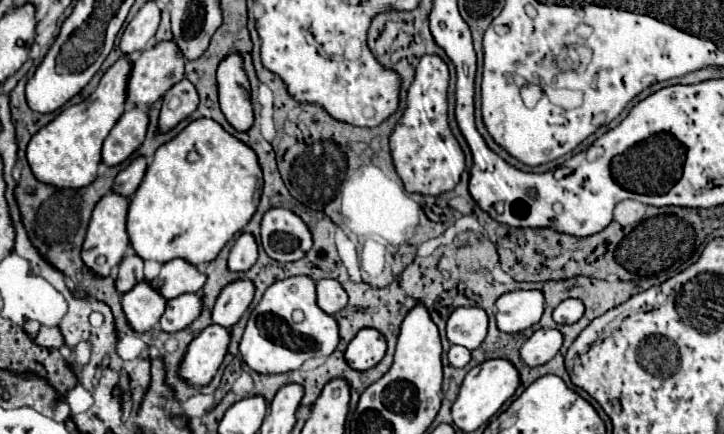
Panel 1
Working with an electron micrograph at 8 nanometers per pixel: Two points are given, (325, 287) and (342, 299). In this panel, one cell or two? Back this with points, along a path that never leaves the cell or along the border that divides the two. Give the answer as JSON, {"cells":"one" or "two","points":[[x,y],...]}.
{"cells":"one","points":[[338,302]]}

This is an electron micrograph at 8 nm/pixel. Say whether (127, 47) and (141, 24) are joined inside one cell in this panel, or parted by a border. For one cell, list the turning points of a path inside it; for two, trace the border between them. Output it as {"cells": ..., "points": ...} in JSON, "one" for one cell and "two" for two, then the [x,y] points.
{"cells":"one","points":[[137,36]]}

